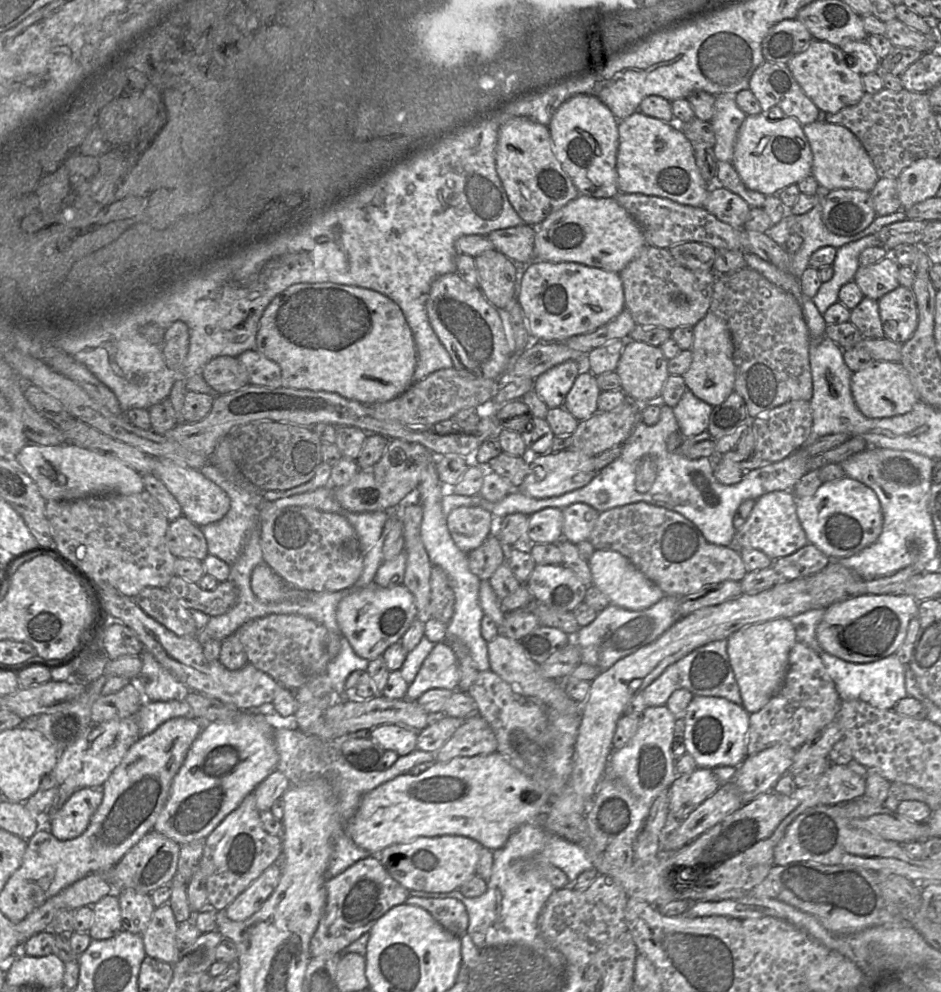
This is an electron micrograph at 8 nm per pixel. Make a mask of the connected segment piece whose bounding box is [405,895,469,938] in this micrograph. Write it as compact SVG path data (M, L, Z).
M410 897L406 902L428 911L451 934L461 938L467 931L468 914L465 906L455 898Z

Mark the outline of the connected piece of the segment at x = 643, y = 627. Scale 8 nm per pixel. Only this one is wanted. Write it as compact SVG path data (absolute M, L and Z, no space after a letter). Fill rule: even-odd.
M664 595L653 606L639 611L630 611L610 604L599 612L593 622L581 627L573 636L573 641L581 650L581 663L599 668L610 668L621 658L652 643L667 631L680 617L677 612L678 597Z

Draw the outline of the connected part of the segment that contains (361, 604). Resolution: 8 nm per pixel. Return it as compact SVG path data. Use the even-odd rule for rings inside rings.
M373 582L345 596L336 610L336 620L342 635L354 652L368 661L381 656L389 646L400 641L417 617L414 598L407 588L403 585L384 588Z

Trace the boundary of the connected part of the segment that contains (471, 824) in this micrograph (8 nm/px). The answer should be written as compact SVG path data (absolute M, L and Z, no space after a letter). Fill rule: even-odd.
M495 751L487 755L457 757L448 762L434 762L430 767L418 775L410 775L408 773L402 774L381 784L362 796L356 813L346 824L346 833L358 847L370 852L372 855L378 855L384 848L393 844L406 843L419 837L436 837L444 835L465 836L479 842L483 847L494 851L503 847L511 833L519 826L526 823L535 823L546 815L549 805L550 796L547 791L530 777L511 765L507 758Z

